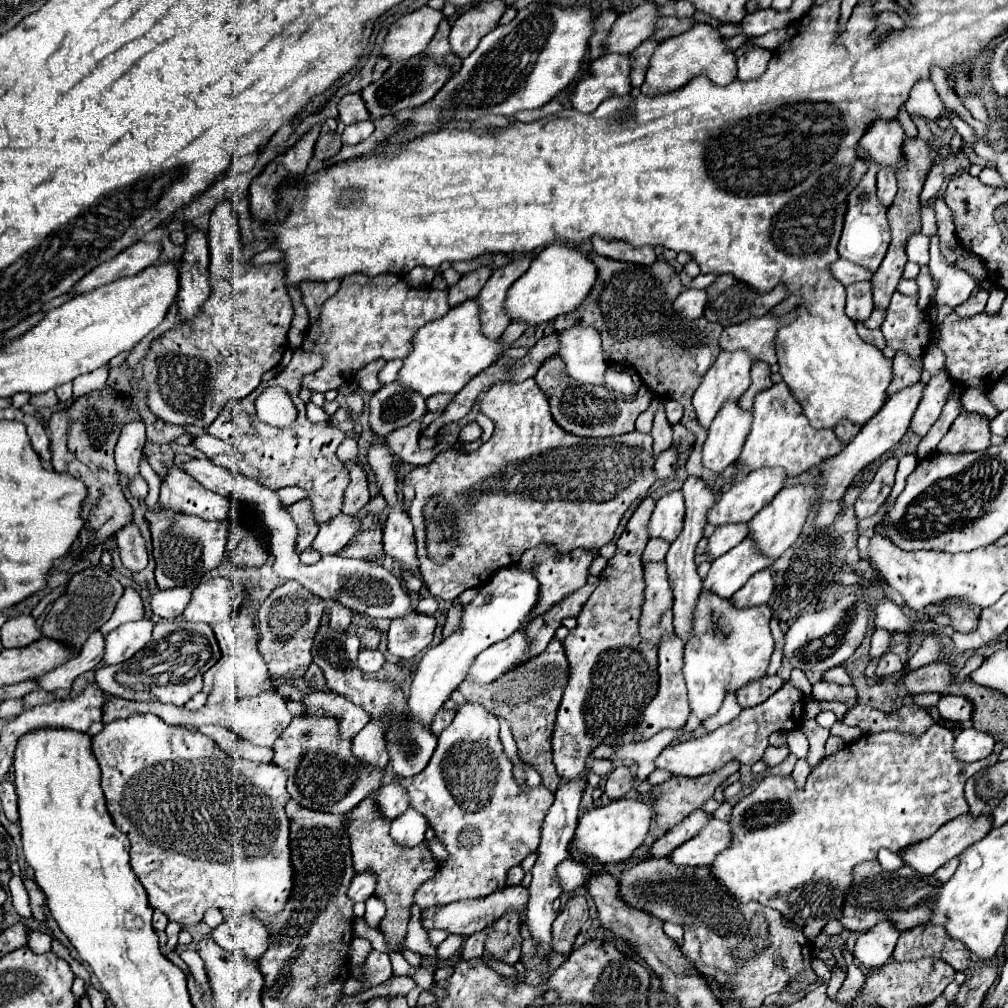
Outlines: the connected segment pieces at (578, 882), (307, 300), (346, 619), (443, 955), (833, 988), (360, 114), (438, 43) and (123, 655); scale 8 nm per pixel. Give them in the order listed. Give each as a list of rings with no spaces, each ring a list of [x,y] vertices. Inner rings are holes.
[[[572,858],[562,860],[562,864],[556,868],[556,874],[560,878],[560,884],[562,884],[564,892],[572,892],[572,890],[580,888],[590,872],[592,870],[588,870],[586,866],[582,866],[580,862],[576,862]]]
[[[330,280],[330,282],[304,282],[300,284],[300,292],[304,296],[304,304],[310,312],[312,318],[318,318],[320,306],[324,300],[328,300],[340,286],[340,280]]]
[[[332,602],[328,616],[330,616],[330,626],[334,630],[348,630],[350,620],[352,620],[352,610],[344,608],[344,604],[340,604],[340,602]]]
[[[450,934],[438,947],[437,959],[443,961],[452,957],[462,945],[462,936]]]
[[[832,966],[832,976],[830,976],[828,988],[826,988],[826,994],[828,994],[830,1000],[836,1000],[836,994],[838,994],[838,990],[840,990],[844,978],[846,978],[846,974],[844,974],[838,966]]]
[[[348,94],[340,100],[338,104],[340,110],[340,120],[348,126],[358,120],[370,120],[368,108],[364,108],[364,100],[360,100],[360,94]]]
[[[442,20],[438,32],[434,34],[432,42],[426,48],[426,56],[434,56],[436,60],[444,60],[444,62],[448,62],[452,66],[452,72],[458,72],[462,60],[450,50],[448,34],[450,34],[450,24],[448,24],[448,20]]]
[[[150,620],[120,624],[116,630],[112,630],[106,636],[104,662],[106,664],[120,664],[120,662],[132,658],[152,638],[152,626],[154,624]]]

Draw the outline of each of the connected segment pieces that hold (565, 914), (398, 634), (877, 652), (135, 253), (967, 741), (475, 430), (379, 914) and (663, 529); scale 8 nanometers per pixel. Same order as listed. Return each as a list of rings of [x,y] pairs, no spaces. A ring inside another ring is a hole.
[[[580,894],[570,896],[570,908],[562,908],[552,924],[552,948],[560,954],[570,954],[572,944],[588,920],[588,902]]]
[[[418,612],[392,620],[388,630],[388,650],[402,660],[410,660],[432,642],[434,628],[436,620]]]
[[[876,628],[871,637],[870,658],[882,658],[884,652],[890,648],[890,640],[892,640],[892,632],[884,628]]]
[[[136,242],[124,252],[120,252],[116,258],[100,264],[92,272],[88,272],[72,290],[76,294],[90,292],[98,286],[104,286],[108,282],[114,282],[124,276],[132,276],[142,272],[144,268],[152,266],[160,258],[160,242]]]
[[[966,728],[956,736],[954,742],[954,756],[962,762],[976,762],[992,754],[994,750],[994,736],[980,732],[976,728]]]
[[[470,422],[470,424],[466,424],[462,430],[460,430],[460,434],[458,434],[458,442],[474,442],[474,440],[478,440],[480,438],[480,434],[482,434],[482,430],[480,430],[480,426],[476,424],[476,422]]]
[[[372,896],[372,898],[368,898],[368,900],[366,900],[366,914],[364,914],[364,920],[368,920],[370,928],[378,926],[378,924],[382,922],[384,914],[386,914],[384,902],[380,902],[376,896]]]
[[[680,490],[664,494],[654,508],[654,514],[648,522],[650,538],[664,538],[674,542],[684,522],[684,494]]]

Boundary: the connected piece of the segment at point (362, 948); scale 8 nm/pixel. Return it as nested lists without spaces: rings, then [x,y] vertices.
[[[354,938],[350,946],[350,962],[352,964],[362,964],[366,960],[366,954],[372,950],[370,942],[364,938]]]

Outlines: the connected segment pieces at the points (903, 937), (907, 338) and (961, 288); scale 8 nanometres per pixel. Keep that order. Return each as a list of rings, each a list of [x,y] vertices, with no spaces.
[[[922,924],[900,932],[894,960],[904,962],[918,960],[924,956],[940,958],[958,972],[966,972],[972,966],[968,948],[964,948],[960,940],[952,940],[952,936],[948,936],[938,924]]]
[[[894,292],[882,324],[882,334],[892,350],[908,352],[916,362],[928,346],[930,320],[916,306],[916,296]]]
[[[938,234],[930,236],[930,262],[928,268],[932,276],[938,280],[936,290],[936,302],[948,304],[952,308],[960,306],[964,300],[968,300],[974,292],[974,288],[984,288],[986,280],[976,280],[972,274],[962,270],[956,264],[950,264],[944,260],[940,252],[940,240]]]

